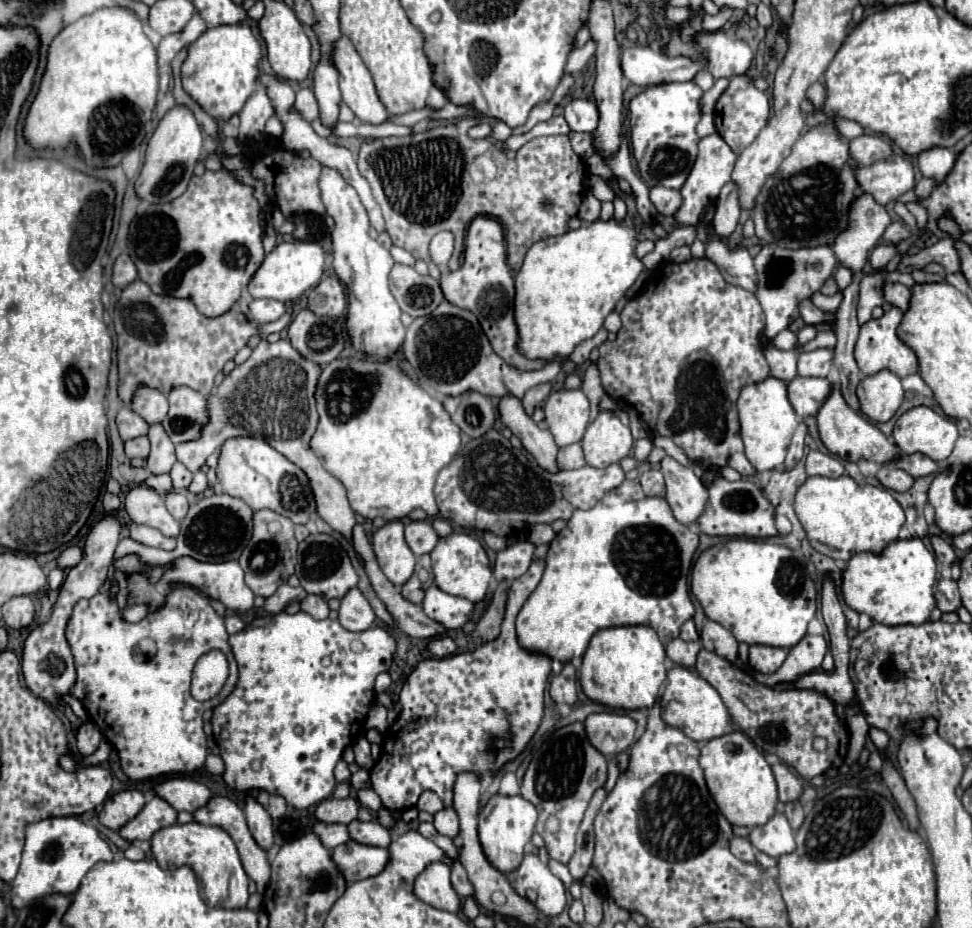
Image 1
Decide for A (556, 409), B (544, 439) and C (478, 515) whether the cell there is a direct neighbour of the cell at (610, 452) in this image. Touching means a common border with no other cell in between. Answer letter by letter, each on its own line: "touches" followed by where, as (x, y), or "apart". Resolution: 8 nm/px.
A: touches (585, 432)
B: apart
C: touches (603, 466)

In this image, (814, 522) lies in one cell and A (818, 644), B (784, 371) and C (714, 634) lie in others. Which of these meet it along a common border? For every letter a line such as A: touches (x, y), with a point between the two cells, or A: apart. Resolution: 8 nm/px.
A: apart
B: apart
C: apart

